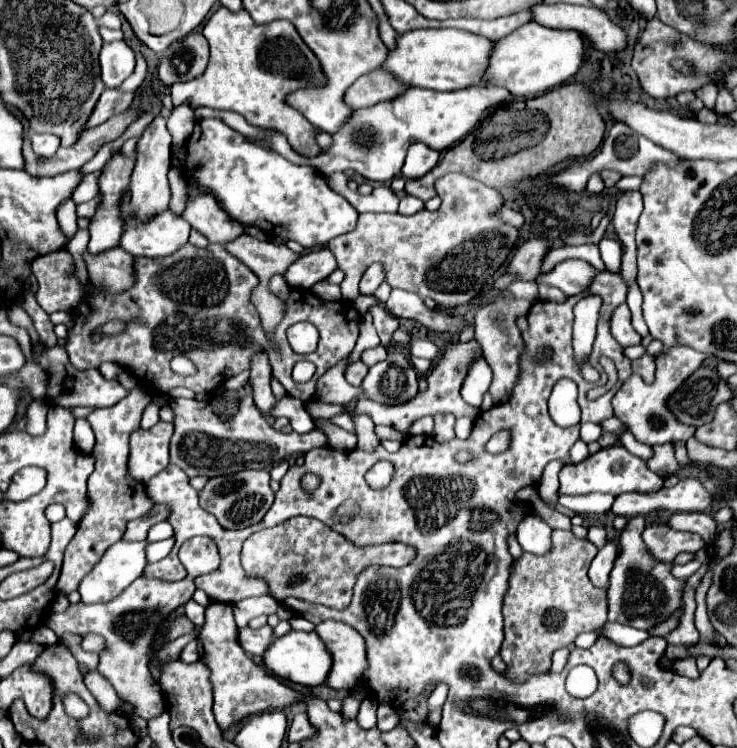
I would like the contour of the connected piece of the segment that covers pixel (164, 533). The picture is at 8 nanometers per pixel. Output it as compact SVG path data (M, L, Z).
M159 522L159 524L155 524L155 526L149 530L147 540L149 540L149 542L157 542L157 540L171 538L171 536L173 536L173 526L171 526L169 522Z

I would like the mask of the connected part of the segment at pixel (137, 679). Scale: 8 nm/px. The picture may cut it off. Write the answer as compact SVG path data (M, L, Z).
M137 578L121 596L117 596L111 602L105 604L93 604L85 606L83 602L71 606L63 614L51 614L47 618L47 626L57 634L63 636L65 632L73 634L87 634L95 632L105 638L107 648L101 652L99 672L115 686L119 696L133 704L133 712L145 720L159 716L163 710L163 698L161 692L149 672L149 658L151 658L151 644L155 640L155 634L161 630L167 616L183 606L187 600L191 600L195 592L193 578L185 578L181 582L165 582L159 578Z

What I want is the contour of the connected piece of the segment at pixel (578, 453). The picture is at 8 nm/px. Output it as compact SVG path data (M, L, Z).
M579 439L570 450L570 458L573 463L578 463L589 457L588 446Z

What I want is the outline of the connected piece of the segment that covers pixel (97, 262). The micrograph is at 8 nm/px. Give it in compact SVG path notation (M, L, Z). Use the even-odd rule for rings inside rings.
M113 248L97 256L85 252L91 284L101 292L125 292L133 286L135 258L123 248Z

